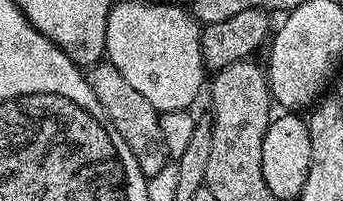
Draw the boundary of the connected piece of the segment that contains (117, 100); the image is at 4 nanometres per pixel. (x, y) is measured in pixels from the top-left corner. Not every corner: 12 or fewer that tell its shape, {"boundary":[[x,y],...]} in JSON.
{"boundary":[[106,60],[85,75],[147,178],[168,164],[160,111]]}

